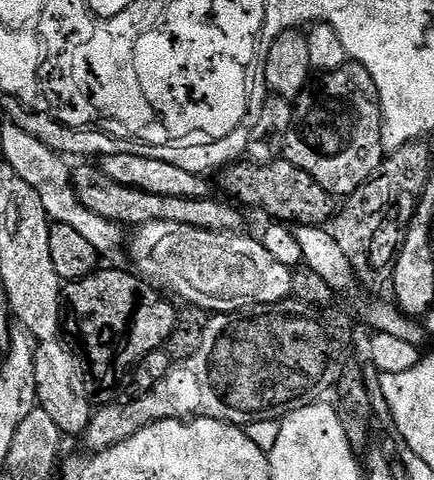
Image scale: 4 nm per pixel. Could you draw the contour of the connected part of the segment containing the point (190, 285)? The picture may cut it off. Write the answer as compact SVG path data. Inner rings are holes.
M153 221L137 226L134 238L129 238L130 257L135 261L137 272L153 279L159 286L167 285L174 293L198 309L207 309L207 314L236 313L239 309L252 309L256 305L277 306L294 291L294 273L291 266L272 259L262 246L261 240L242 237L238 233L214 233L211 229L188 227L184 223Z

